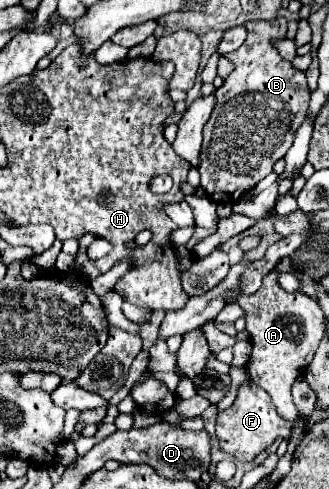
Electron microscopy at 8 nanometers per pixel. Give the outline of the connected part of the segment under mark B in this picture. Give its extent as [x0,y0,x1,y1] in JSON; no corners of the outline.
[200,18,310,204]

